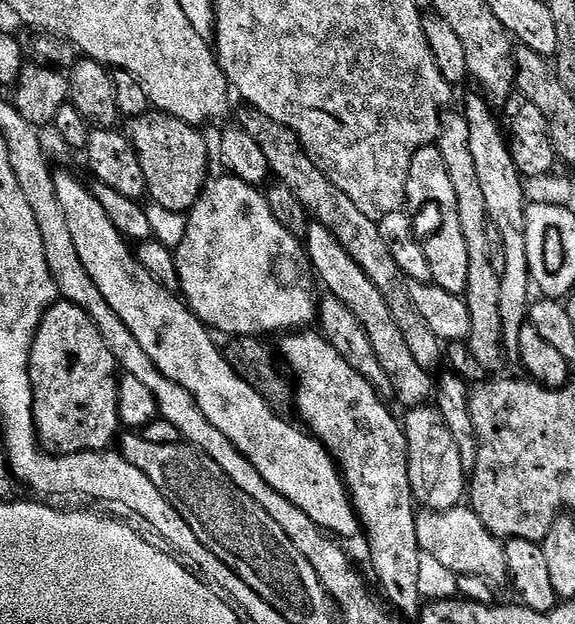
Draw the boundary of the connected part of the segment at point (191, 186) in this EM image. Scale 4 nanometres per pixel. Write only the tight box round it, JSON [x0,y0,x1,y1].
[125,110,209,213]

